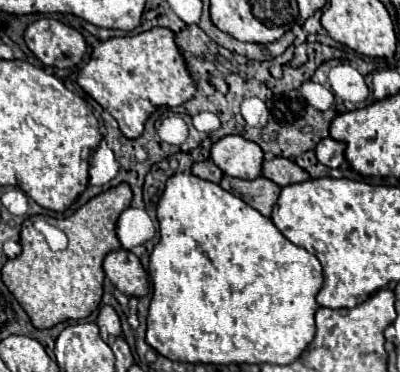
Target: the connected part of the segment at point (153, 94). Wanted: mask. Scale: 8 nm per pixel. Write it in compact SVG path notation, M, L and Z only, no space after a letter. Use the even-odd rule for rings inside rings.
M164 27L104 41L80 69L78 85L118 121L120 131L130 139L142 135L146 119L158 107L178 107L196 93L182 53L174 43L174 33Z

